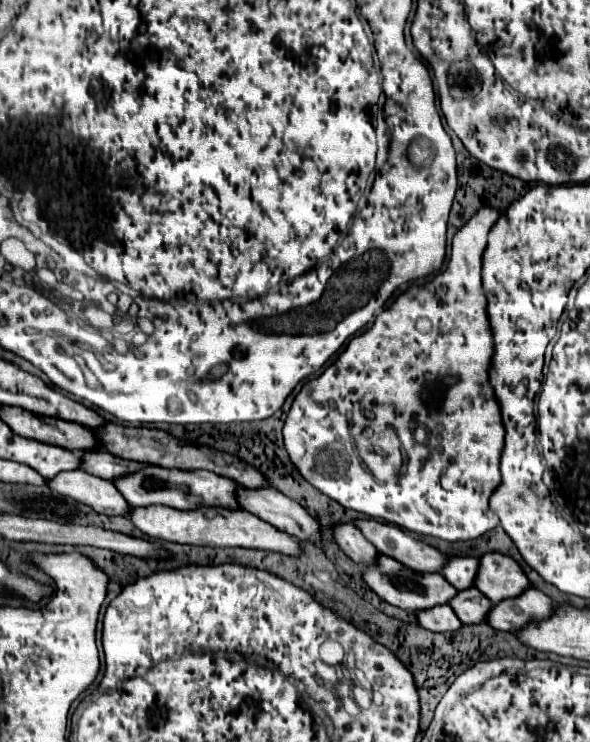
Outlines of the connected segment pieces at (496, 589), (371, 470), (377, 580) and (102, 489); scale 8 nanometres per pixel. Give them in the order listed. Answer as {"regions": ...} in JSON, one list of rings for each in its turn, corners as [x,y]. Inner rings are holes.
{"regions":[[[[484,554],[480,558],[480,570],[476,576],[476,588],[492,600],[492,604],[516,598],[524,590],[532,588],[522,568],[504,554]]],[[[482,206],[454,236],[452,242],[452,254],[450,254],[450,262],[448,266],[438,272],[432,280],[428,280],[426,284],[420,286],[410,286],[406,292],[402,292],[384,312],[378,314],[374,326],[370,330],[366,330],[360,336],[354,336],[348,344],[348,348],[336,358],[336,362],[332,366],[328,366],[318,378],[308,380],[302,390],[298,392],[298,396],[294,398],[294,404],[288,412],[286,424],[284,424],[284,446],[290,454],[292,464],[300,470],[300,474],[304,476],[304,480],[308,480],[312,486],[316,486],[322,494],[326,494],[328,498],[336,500],[338,504],[342,504],[344,508],[356,510],[360,514],[366,514],[374,520],[382,520],[400,528],[406,528],[410,532],[422,534],[422,536],[434,536],[434,538],[442,538],[446,542],[458,542],[458,540],[474,540],[484,536],[486,532],[490,532],[492,528],[496,528],[498,516],[490,510],[488,506],[488,498],[492,496],[492,492],[498,488],[498,484],[502,482],[500,478],[500,454],[504,448],[504,426],[500,420],[500,404],[496,400],[494,388],[490,384],[490,366],[492,366],[492,352],[494,352],[494,344],[492,344],[492,328],[490,328],[490,320],[486,316],[486,296],[482,290],[482,278],[480,278],[480,266],[482,266],[482,254],[486,248],[486,238],[490,228],[496,224],[496,220],[502,216],[504,212],[494,208],[494,206]],[[398,412],[406,412],[404,418],[398,418]],[[394,422],[408,422],[406,426],[410,428],[412,422],[420,422],[422,424],[422,438],[420,444],[414,444],[414,438],[400,438]]],[[[384,554],[380,556],[380,566],[376,570],[364,572],[364,582],[388,604],[410,612],[420,612],[440,604],[448,604],[458,594],[458,590],[442,574],[420,574],[420,572],[408,570],[406,566],[402,566],[394,558],[386,558]]],[[[84,470],[64,472],[54,480],[48,480],[48,488],[62,496],[74,498],[106,516],[128,516],[132,510],[132,506],[124,500],[114,482],[94,478]]]]}

